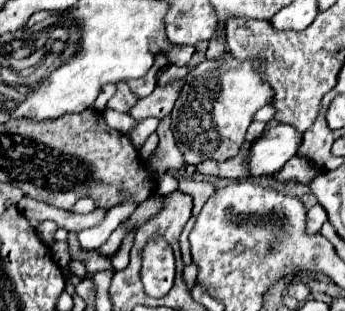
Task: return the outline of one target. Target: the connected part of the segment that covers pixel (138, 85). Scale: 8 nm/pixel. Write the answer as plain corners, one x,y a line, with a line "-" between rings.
157,56
153,68
151,68
143,78
139,78
139,80
129,80
129,82
127,82
129,88
131,88
139,98
149,96
149,94
155,90
155,86
157,86
157,82
155,82
155,74
157,74
159,68
163,68
163,66
167,66
167,60
165,60
163,56

